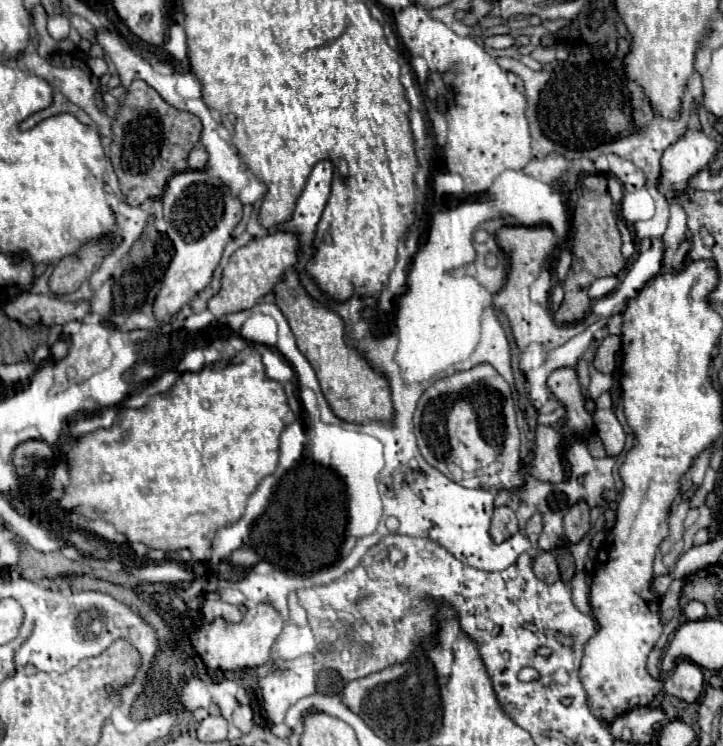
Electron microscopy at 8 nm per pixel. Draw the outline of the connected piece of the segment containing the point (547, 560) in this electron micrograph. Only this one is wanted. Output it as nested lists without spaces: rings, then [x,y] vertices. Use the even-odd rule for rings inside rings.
[[[542,551],[538,555],[538,559],[534,559],[534,571],[536,571],[536,577],[542,579],[548,585],[552,585],[552,583],[556,583],[560,579],[558,563],[552,557],[552,553],[548,553],[548,551]]]

